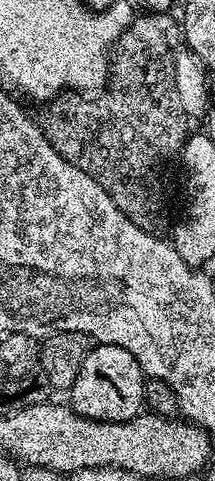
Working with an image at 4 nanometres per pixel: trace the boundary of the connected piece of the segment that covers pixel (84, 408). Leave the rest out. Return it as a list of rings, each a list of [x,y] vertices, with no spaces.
[[[97,344],[83,358],[75,382],[67,396],[74,412],[89,420],[130,420],[142,415],[146,407],[144,388],[147,381],[145,371],[123,346]]]

